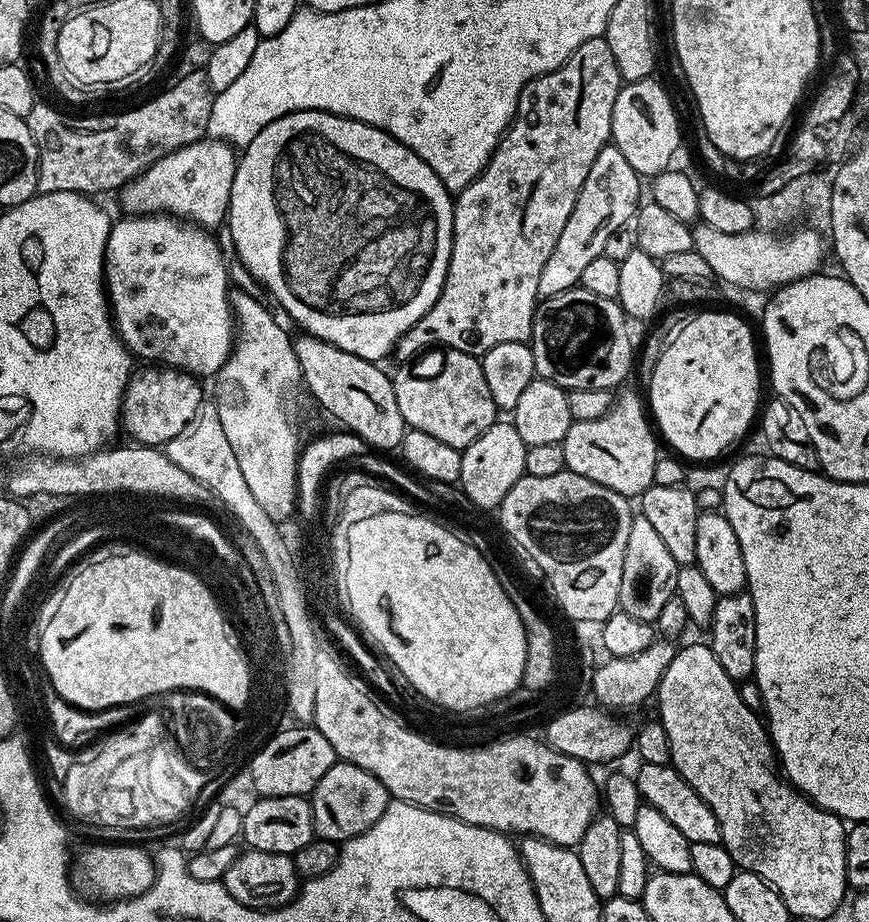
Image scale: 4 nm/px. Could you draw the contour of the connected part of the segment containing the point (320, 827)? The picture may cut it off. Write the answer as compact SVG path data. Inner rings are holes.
M337 762L322 774L318 786L310 794L316 835L322 840L343 842L370 830L382 818L390 797L386 786L366 770L353 764Z

